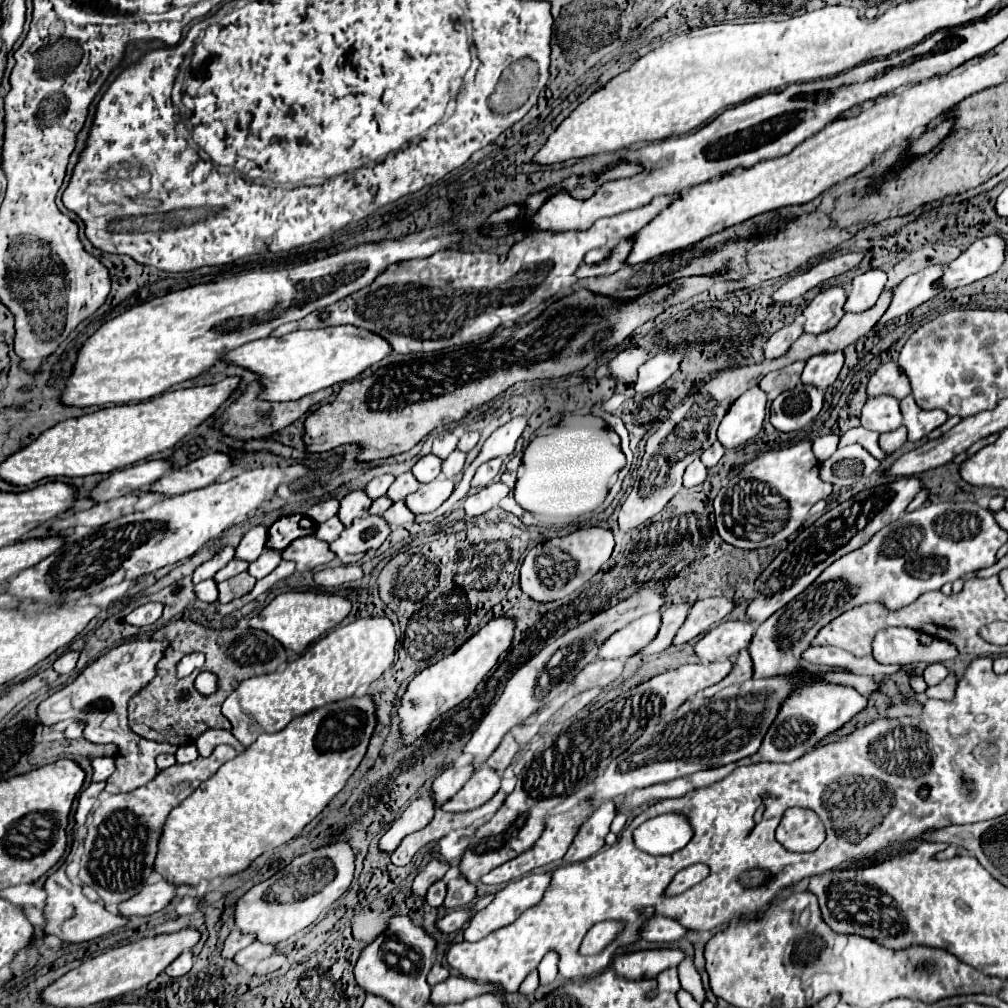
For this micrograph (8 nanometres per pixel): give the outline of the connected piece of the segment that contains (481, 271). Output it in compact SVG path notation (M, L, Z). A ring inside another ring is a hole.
M680 195L656 197L642 209L598 219L586 231L528 233L522 241L512 245L504 263L498 261L496 253L484 251L442 251L422 261L406 261L406 265L396 265L394 269L382 273L374 285L330 305L326 309L326 319L320 319L320 313L310 313L300 321L280 325L272 335L280 337L282 333L290 333L294 329L352 323L374 329L374 333L382 333L382 337L394 345L396 353L440 351L454 345L466 345L476 339L486 339L496 329L516 323L530 313L530 309L548 301L558 291L568 293L578 281L574 273L590 249L604 247L608 243L614 245L620 239L630 237L678 197Z

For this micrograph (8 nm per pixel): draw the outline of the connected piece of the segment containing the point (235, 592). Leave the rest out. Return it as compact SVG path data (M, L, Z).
M240 573L228 581L218 583L218 601L220 603L230 603L236 597L246 595L254 587L256 579L250 573Z

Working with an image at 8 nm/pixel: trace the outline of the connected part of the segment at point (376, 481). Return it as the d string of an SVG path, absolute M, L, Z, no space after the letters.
M394 475L374 477L374 479L364 487L364 491L366 491L366 495L368 495L370 499L378 499L378 497L382 497L382 495L388 491L388 487L392 485L392 481L394 481Z

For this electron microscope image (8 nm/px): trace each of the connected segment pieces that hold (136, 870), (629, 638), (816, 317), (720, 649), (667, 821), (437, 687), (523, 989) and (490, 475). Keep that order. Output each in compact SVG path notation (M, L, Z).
M220 745L210 757L198 757L196 761L186 765L176 763L160 771L150 783L130 793L110 795L98 805L98 809L92 813L92 823L88 825L88 837L84 843L82 867L78 877L84 885L96 887L106 909L116 913L122 901L130 899L142 889L148 875L154 873L158 841L168 813L234 757L236 751L230 745Z
M648 613L636 621L630 621L626 627L612 633L598 651L602 659L626 659L638 653L644 645L656 637L660 625L660 613Z
M830 287L820 291L802 311L806 317L804 333L824 333L838 325L838 321L844 317L844 301L846 293L842 287Z
M726 621L714 627L696 643L696 653L704 661L722 661L746 649L756 633L752 621Z
M664 813L650 819L646 845L638 847L650 855L668 855L688 845L694 837L692 825L684 813Z
M492 619L474 635L470 637L456 653L444 657L442 661L434 663L432 667L424 669L414 681L410 681L402 705L400 705L400 725L402 733L406 733L406 741L414 741L426 729L430 727L430 721L438 717L440 713L446 713L448 709L462 703L466 697L470 697L476 689L476 685L487 677L491 669L498 663L500 655L508 651L514 637L514 623L492 623Z
M534 971L534 973L530 973L528 977L526 977L526 981L520 985L520 993L524 993L524 995L532 995L536 989L538 989L538 973Z
M501 458L491 459L480 465L471 481L471 486L477 488L491 483L493 479L498 475L501 465Z

